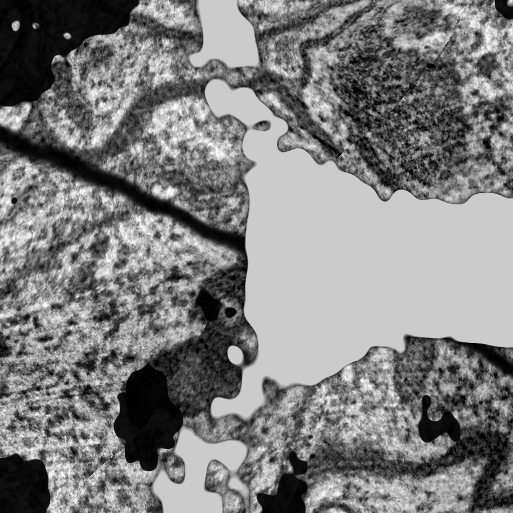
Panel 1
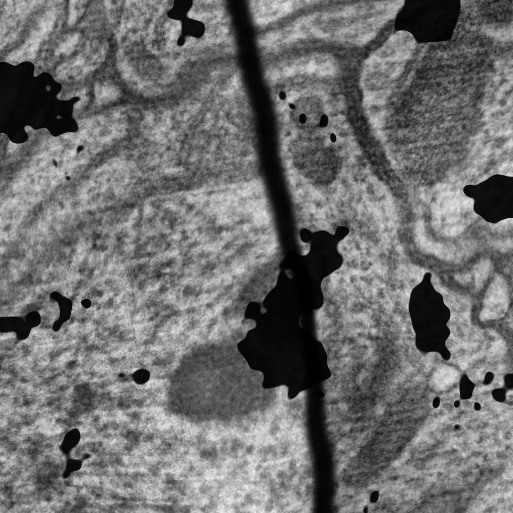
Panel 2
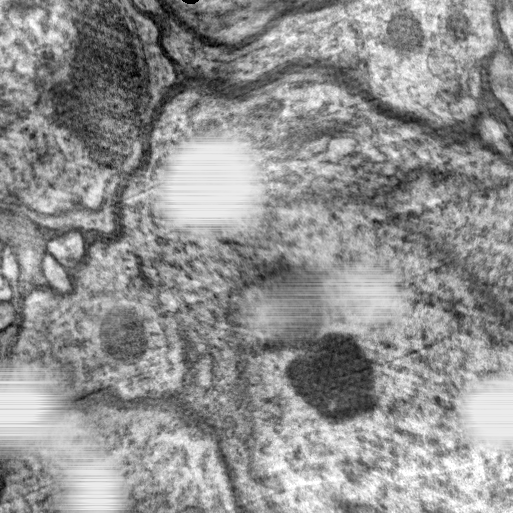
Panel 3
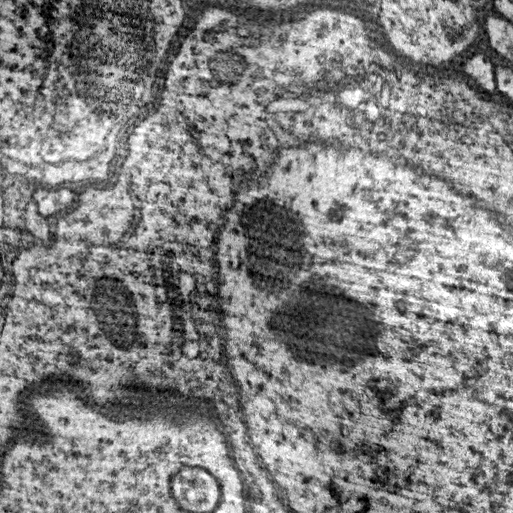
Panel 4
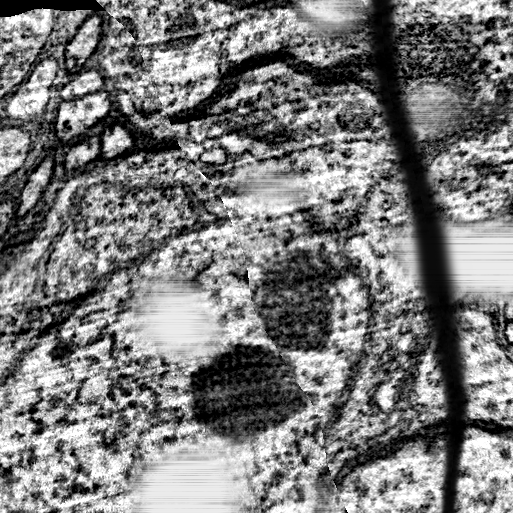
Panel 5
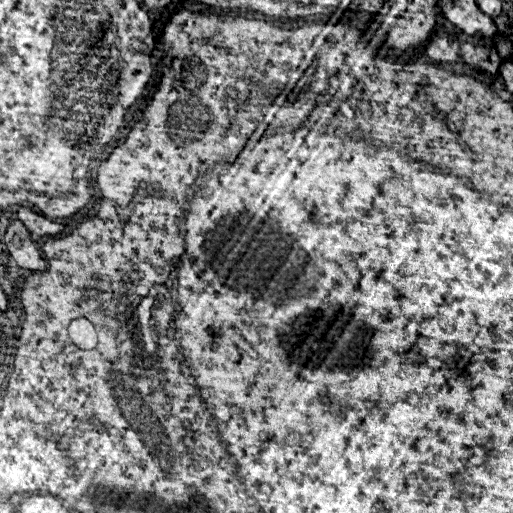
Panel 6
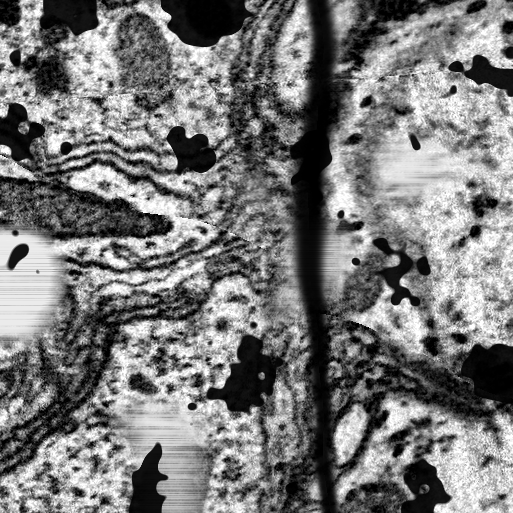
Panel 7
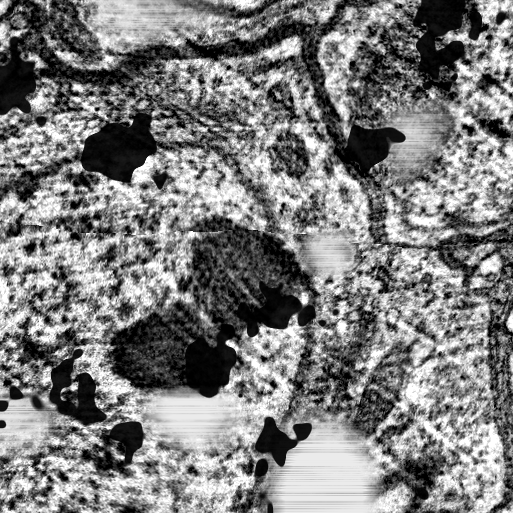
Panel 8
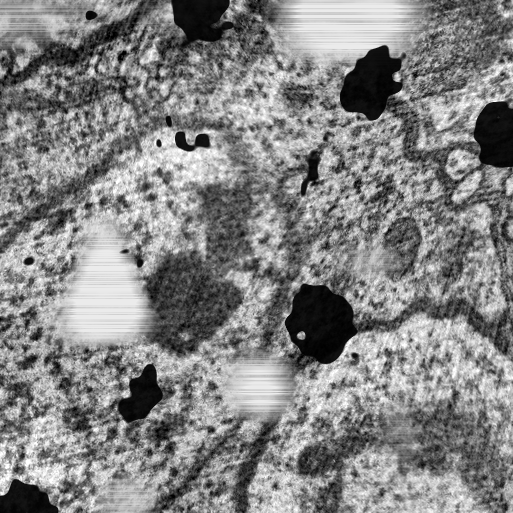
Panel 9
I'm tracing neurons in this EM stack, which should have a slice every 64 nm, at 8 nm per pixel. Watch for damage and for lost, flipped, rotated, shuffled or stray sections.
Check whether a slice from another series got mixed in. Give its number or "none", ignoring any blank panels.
7

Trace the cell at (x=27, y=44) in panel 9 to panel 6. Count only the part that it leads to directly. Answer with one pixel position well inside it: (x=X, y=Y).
(x=444, y=48)

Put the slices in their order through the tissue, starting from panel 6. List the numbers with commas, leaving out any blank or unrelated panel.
6, 2, 8, 1, 4, 5, 3, 9

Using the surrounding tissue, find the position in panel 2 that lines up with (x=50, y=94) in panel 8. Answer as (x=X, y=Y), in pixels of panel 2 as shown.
(x=123, y=128)

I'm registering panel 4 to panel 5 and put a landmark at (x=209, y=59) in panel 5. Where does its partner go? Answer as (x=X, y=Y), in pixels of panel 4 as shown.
(x=389, y=5)

